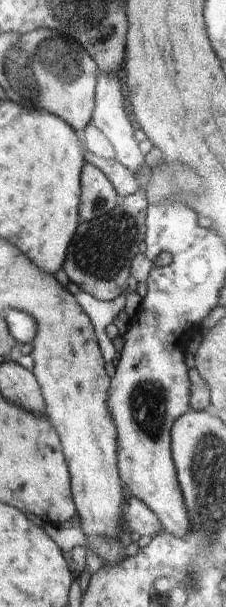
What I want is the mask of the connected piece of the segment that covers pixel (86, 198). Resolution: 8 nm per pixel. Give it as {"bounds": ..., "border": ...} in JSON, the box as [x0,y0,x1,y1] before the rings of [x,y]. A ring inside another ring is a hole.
{"bounds":[80,163,120,221],"border":[[[86,163],[82,169],[82,195],[80,195],[80,217],[90,221],[110,213],[120,202],[112,183],[100,168]]]}

